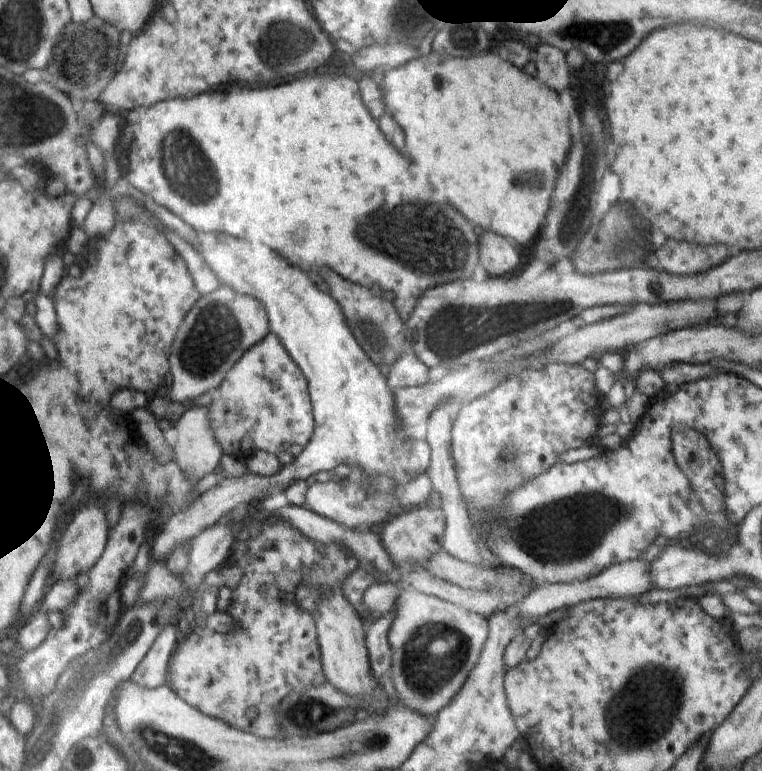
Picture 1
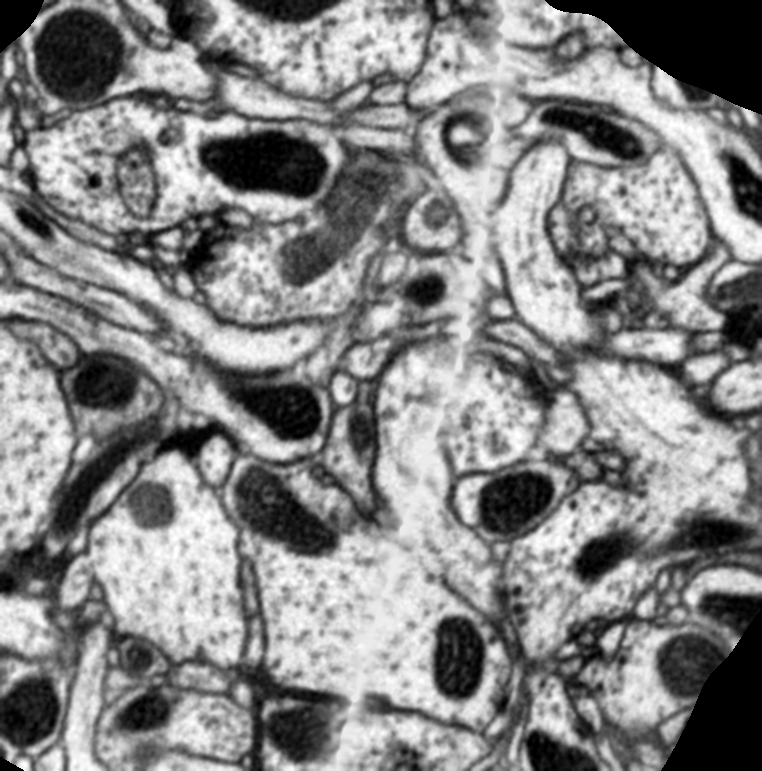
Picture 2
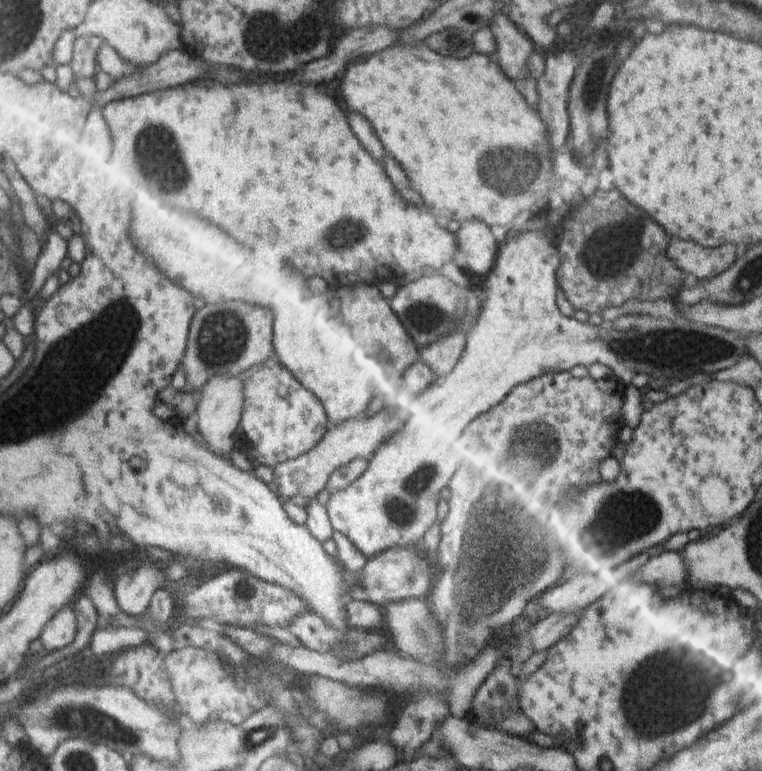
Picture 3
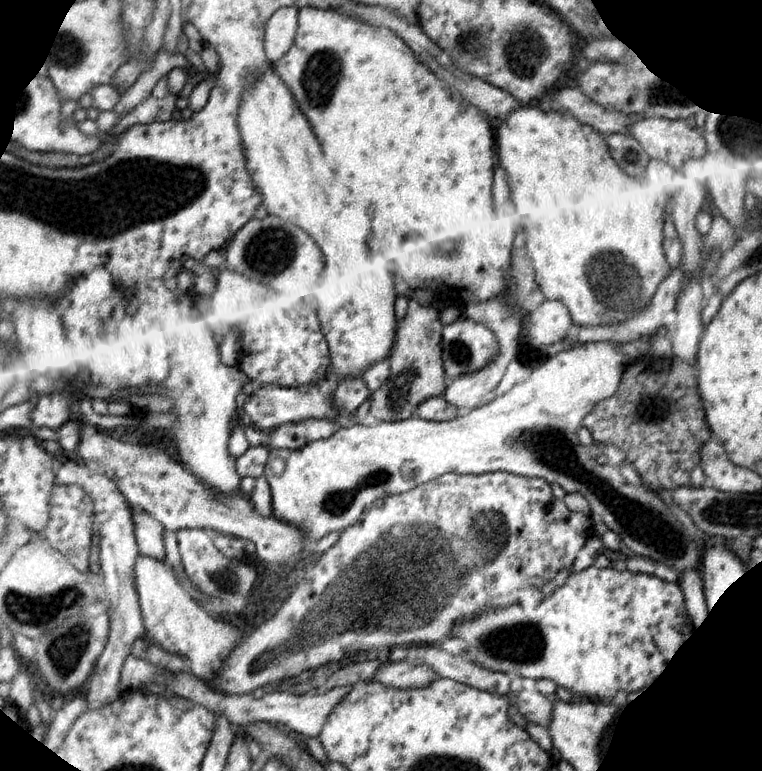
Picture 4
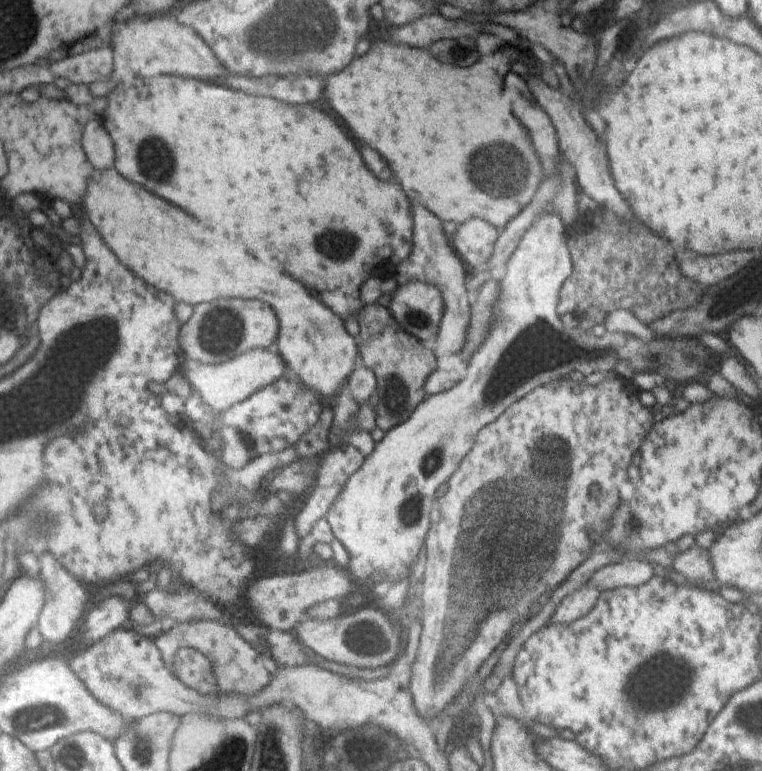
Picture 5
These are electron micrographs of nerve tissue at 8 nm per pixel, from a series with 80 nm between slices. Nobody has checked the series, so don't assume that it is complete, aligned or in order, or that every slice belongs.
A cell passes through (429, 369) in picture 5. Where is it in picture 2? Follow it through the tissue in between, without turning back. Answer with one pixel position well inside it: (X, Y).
(348, 454)

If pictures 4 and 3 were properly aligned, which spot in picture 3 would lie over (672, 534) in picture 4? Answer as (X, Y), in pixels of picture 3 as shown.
(693, 343)

